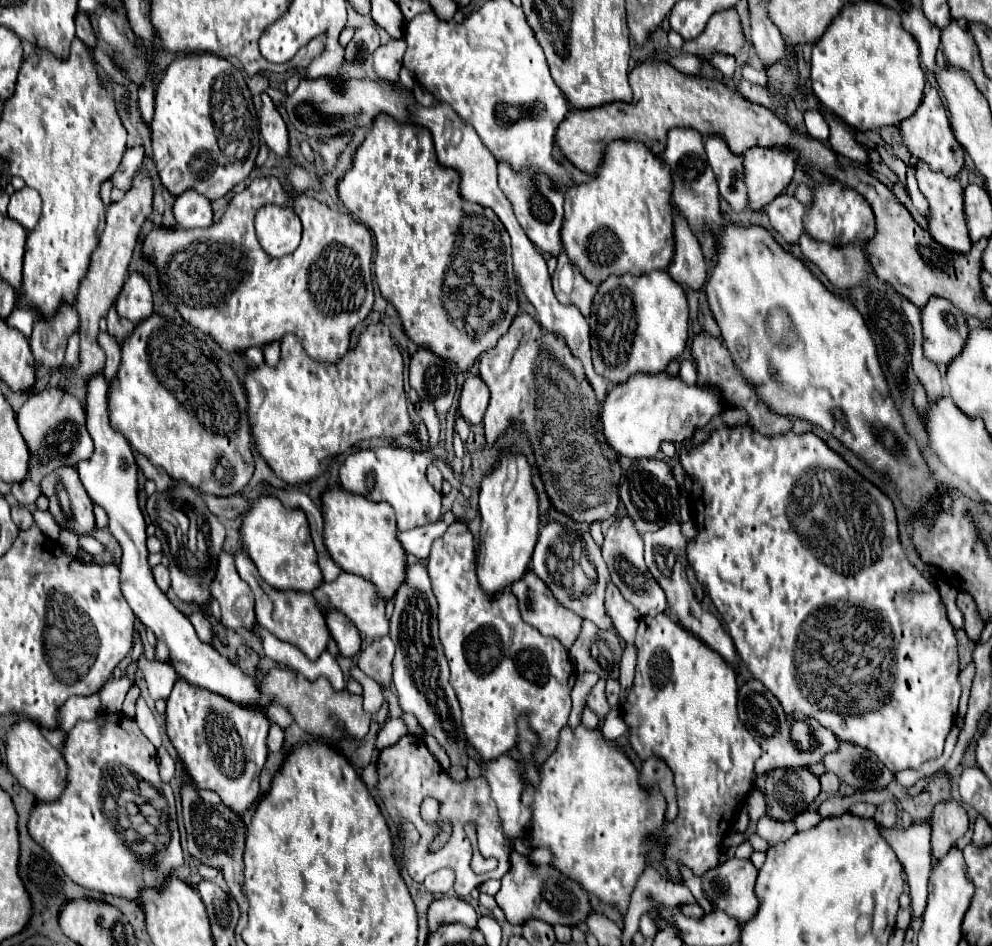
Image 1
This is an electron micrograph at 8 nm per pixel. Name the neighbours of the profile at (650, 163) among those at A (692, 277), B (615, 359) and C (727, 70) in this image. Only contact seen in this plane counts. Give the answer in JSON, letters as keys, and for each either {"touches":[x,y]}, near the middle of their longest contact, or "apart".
{"A":{"touches":[673,239]},"B":{"touches":[631,274]},"C":"apart"}

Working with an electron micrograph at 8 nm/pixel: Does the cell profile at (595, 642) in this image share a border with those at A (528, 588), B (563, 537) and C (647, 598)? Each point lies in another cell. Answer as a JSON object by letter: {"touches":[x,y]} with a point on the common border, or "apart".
{"A":{"touches":[577,634]},"B":{"touches":[596,625]},"C":"apart"}

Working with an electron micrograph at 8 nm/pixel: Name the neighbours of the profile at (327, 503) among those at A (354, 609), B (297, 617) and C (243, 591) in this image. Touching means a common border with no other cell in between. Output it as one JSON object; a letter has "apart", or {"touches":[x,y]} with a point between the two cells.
{"A":{"touches":[369,581]},"B":"apart","C":"apart"}

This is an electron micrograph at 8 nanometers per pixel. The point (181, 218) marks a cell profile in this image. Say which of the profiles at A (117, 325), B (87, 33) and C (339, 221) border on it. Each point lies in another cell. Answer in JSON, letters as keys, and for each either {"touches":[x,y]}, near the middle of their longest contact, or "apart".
{"A":"apart","B":"apart","C":{"touches":[193,228]}}

